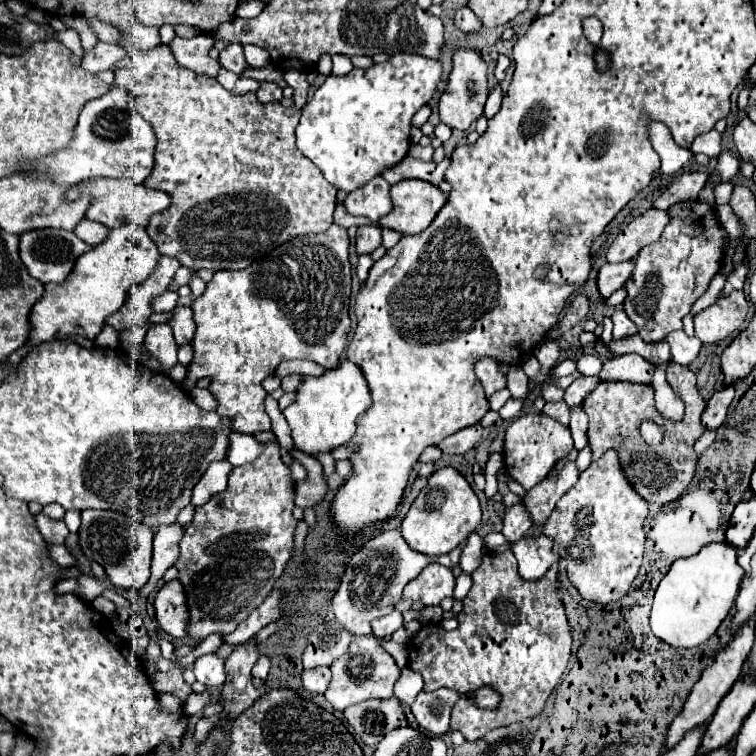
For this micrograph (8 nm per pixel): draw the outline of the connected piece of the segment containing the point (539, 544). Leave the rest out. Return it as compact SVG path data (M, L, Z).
M528 534L518 542L512 542L510 548L518 560L518 572L524 580L538 580L546 570L558 560L558 554L552 552L554 540L546 534Z

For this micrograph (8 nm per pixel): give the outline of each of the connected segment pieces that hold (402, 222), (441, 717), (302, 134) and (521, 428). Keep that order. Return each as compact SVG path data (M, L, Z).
M402 180L390 190L394 208L380 222L400 234L418 234L430 226L434 214L444 206L446 194L424 180Z
M440 688L434 692L420 692L412 702L412 714L416 716L420 728L434 736L442 736L448 730L450 710L458 700L458 692L450 688Z
M394 54L390 56L388 62L384 64L374 64L372 68L368 70L360 70L360 68L352 68L348 74L344 76L328 76L326 82L314 92L314 98L304 106L302 110L302 118L300 118L300 124L296 128L296 138L298 138L298 150L308 156L318 168L322 168L322 174L326 176L326 180L330 184L334 184L336 188L340 190L346 190L346 192L352 192L356 190L358 186L366 184L370 178L382 174L384 168L390 168L394 166L398 160L402 160L406 154L408 154L408 146L410 146L410 122L412 122L412 116L432 100L436 88L438 88L438 82L440 82L440 76L442 76L442 64L438 60L432 60L432 58L424 58L424 56L418 56L418 54Z
M524 414L506 428L504 468L516 482L520 482L526 490L530 490L538 482L542 482L546 474L552 470L552 466L560 458L568 456L572 448L574 444L568 426L562 426L560 422L548 418L546 414Z

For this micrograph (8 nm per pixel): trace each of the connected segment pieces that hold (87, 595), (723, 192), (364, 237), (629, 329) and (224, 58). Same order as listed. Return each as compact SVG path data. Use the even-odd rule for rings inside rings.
M84 574L78 576L76 580L78 580L78 588L76 588L74 596L78 596L78 598L84 600L84 602L92 602L92 600L98 598L106 588L110 588L108 584L98 582L96 578L92 578L92 576L84 576Z
M718 184L714 194L716 194L716 204L728 204L730 196L732 196L734 184Z
M358 226L358 234L356 234L358 254L374 252L380 244L382 244L382 230L380 230L380 226Z
M620 308L620 310L616 310L614 314L612 314L612 322L614 322L614 338L624 338L624 336L632 336L632 334L636 334L638 330L636 330L636 326L634 326L634 322L626 316L626 312Z
M230 44L226 50L220 52L220 64L228 68L234 74L240 74L248 64L244 60L244 46L242 44Z

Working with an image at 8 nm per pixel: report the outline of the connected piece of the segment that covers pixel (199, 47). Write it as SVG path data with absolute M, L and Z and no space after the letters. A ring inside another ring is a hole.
M198 34L190 40L176 36L174 42L170 42L170 48L180 66L198 70L202 74L210 74L216 78L220 64L218 64L218 60L210 58L212 46L214 46L214 38L208 34Z

